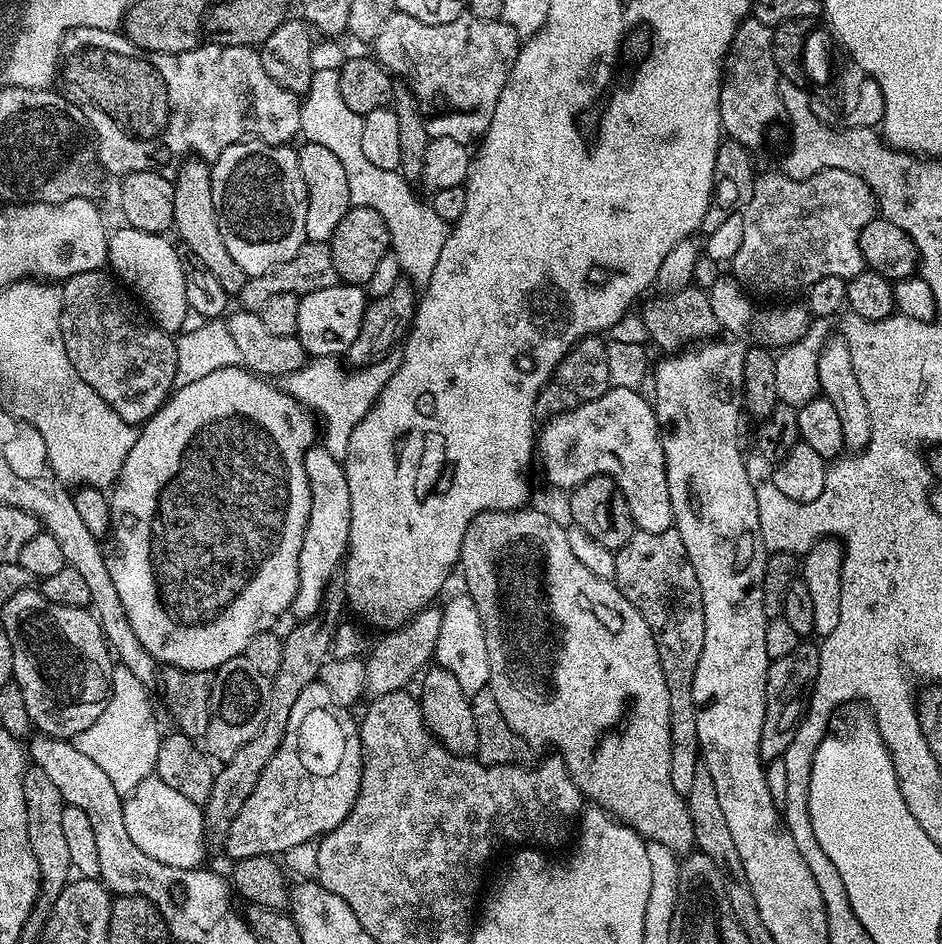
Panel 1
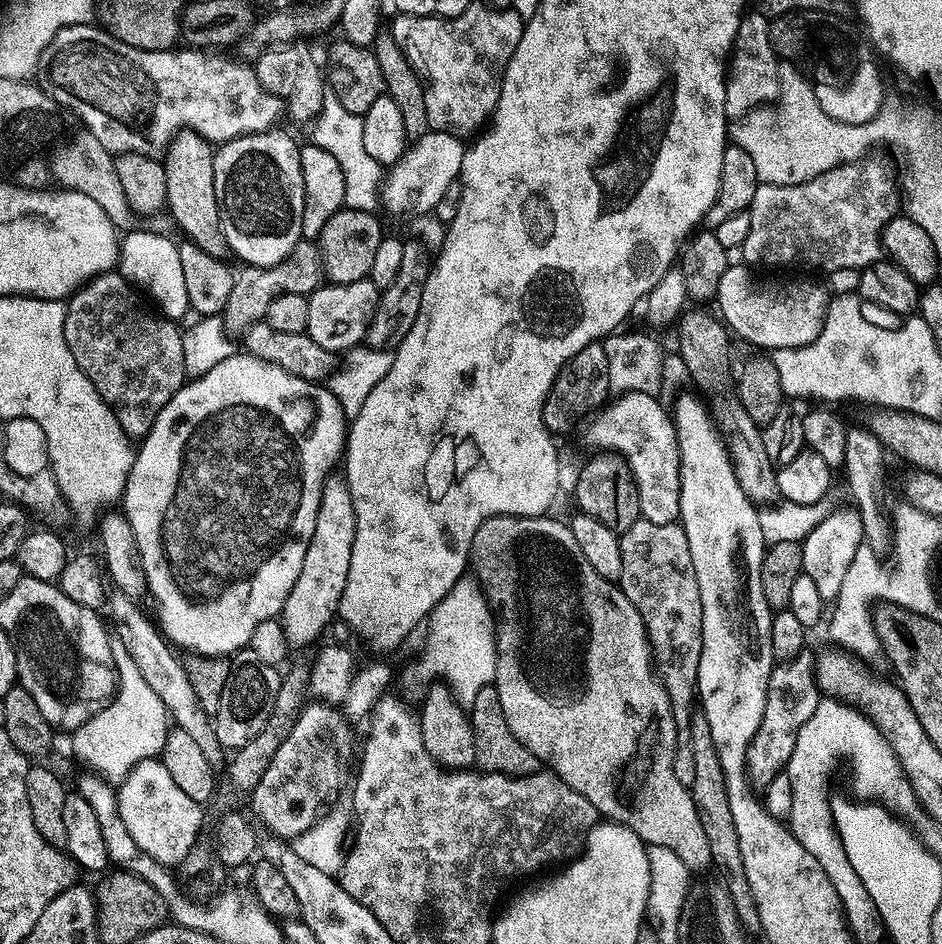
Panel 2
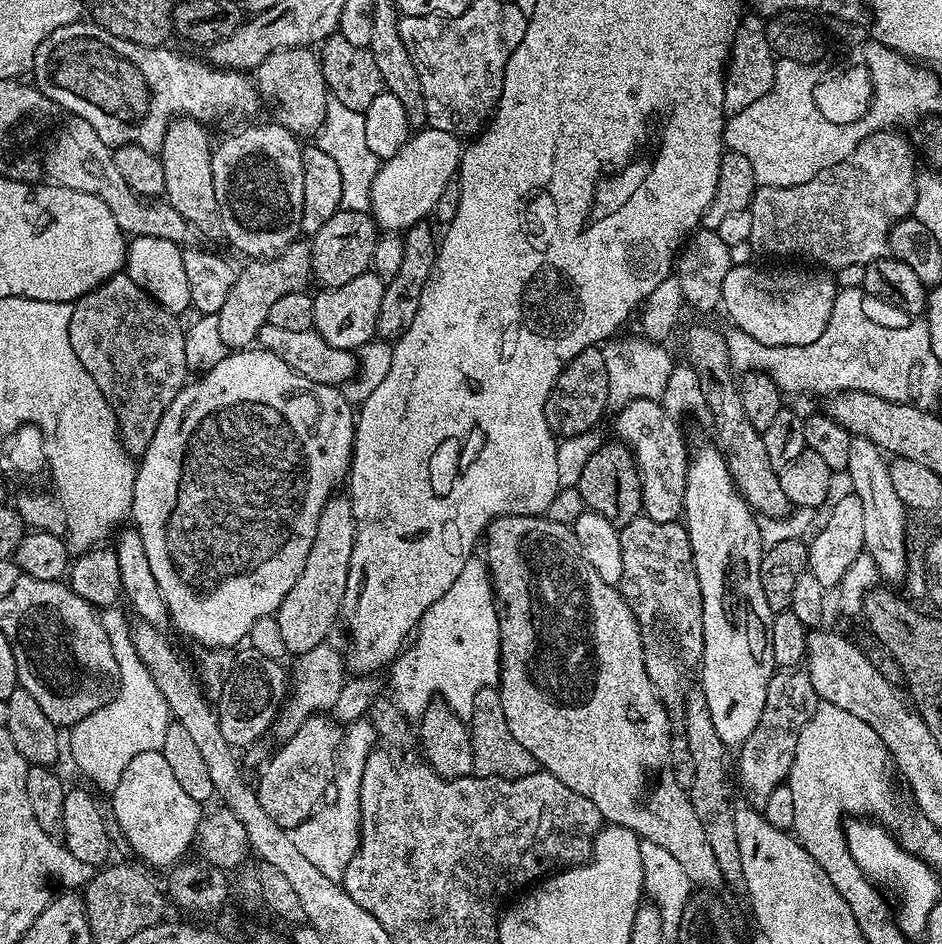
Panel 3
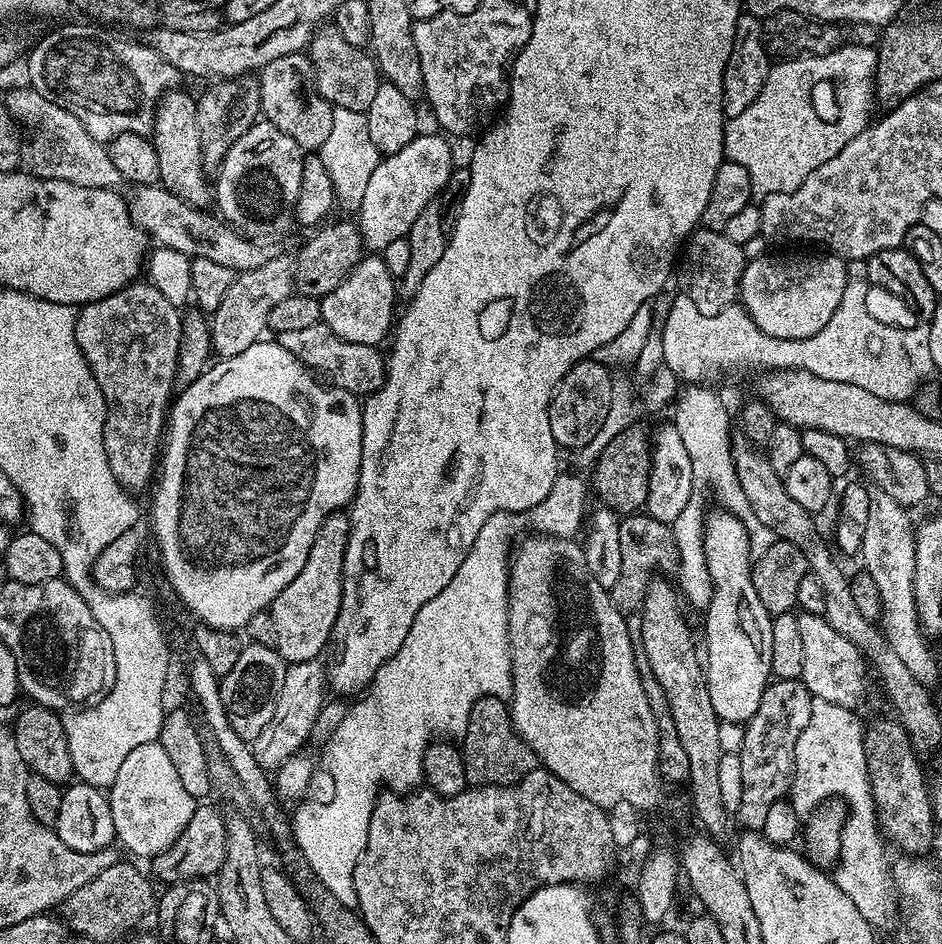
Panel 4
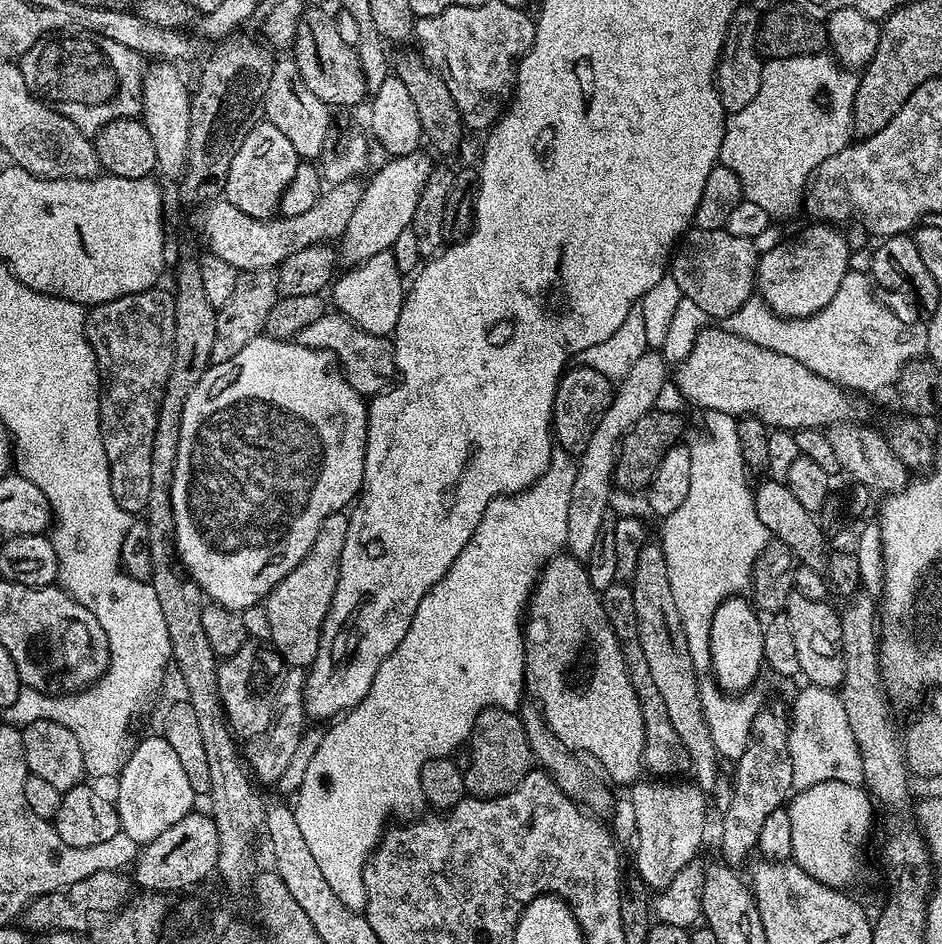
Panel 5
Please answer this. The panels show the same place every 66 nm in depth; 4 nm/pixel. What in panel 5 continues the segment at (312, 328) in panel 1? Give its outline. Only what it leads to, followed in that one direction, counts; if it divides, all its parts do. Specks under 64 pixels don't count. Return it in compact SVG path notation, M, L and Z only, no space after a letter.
M391 251L374 254L374 258L370 258L365 264L349 267L347 271L330 288L332 300L336 303L333 304L335 311L370 334L391 337L398 326L398 314L402 314L406 295L405 277L401 276Z

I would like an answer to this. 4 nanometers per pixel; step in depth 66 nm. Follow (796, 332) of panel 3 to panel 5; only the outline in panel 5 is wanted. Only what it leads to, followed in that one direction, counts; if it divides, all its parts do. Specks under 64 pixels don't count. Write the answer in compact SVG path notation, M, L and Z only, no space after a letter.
M814 222L794 242L783 242L774 250L760 254L756 266L756 290L759 297L773 309L778 316L793 320L792 318L809 319L819 313L834 298L841 289L842 279L849 272L849 258L851 245L839 233L840 230L826 222Z

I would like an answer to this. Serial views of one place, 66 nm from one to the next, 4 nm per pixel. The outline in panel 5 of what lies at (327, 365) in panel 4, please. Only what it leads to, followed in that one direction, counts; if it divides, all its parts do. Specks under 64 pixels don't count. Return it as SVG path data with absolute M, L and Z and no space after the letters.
M335 310L325 311L322 318L310 322L310 326L299 332L294 340L295 343L304 344L314 350L333 352L349 386L365 398L379 396L386 388L384 380L391 381L397 375L393 341L387 336L375 336L356 327Z

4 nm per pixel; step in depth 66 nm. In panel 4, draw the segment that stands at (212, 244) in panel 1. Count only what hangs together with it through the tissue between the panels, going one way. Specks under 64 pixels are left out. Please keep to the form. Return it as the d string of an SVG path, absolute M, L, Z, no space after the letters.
M173 90L167 93L156 108L150 139L158 154L159 183L170 194L177 195L190 206L207 209L213 203L214 188L202 158L202 138L198 134L196 113L197 97L180 91Z

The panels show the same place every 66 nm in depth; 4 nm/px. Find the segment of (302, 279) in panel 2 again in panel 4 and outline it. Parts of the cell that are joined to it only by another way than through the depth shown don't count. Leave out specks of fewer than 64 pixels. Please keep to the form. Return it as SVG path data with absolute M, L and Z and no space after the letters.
M273 254L266 262L262 262L262 266L254 266L254 270L237 272L226 298L222 298L218 310L210 313L212 349L215 355L223 358L242 354L242 350L250 350L250 346L259 344L269 331L270 310L274 310L278 302L290 298L295 287L296 266L291 255L288 257Z

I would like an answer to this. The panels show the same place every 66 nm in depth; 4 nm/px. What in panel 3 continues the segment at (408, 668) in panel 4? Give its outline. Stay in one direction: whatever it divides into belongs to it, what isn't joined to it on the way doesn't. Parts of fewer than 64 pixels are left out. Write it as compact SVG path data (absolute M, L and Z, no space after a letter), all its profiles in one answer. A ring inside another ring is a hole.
M473 558L466 562L466 566L462 566L462 574L454 578L454 586L450 586L450 590L446 590L446 594L442 594L442 598L438 598L438 602L426 610L414 633L414 639L392 661L386 675L387 691L388 688L392 691L390 699L409 721L419 721L437 697L450 710L454 710L454 714L471 717L474 694L483 688L493 687L500 679L500 619L496 613L496 598L492 594L488 565L483 559ZM367 719L356 720L353 724L347 725L340 741L340 751L336 753L334 773L336 797L332 801L329 799L323 807L307 816L297 828L291 829L290 832L294 846L298 846L302 855L313 866L318 866L318 870L322 870L326 878L337 882L343 881L346 866L350 866L350 858L354 858L356 848L360 844L362 770L377 740L376 730Z

